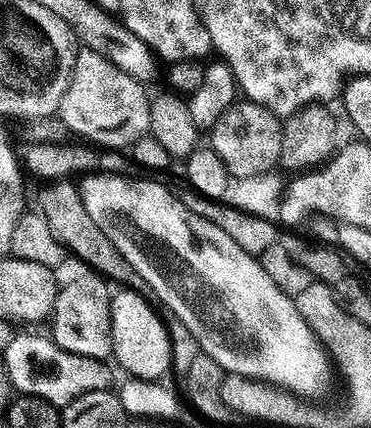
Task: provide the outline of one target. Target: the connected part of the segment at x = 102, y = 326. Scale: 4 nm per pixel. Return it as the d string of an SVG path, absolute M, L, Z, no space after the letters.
M79 275L76 279L71 279L67 284L60 286L55 293L55 307L49 316L51 323L50 338L61 349L69 353L75 353L81 357L101 359L104 361L112 358L111 349L111 305L109 302L109 283L106 278L94 277L90 279L87 275Z

